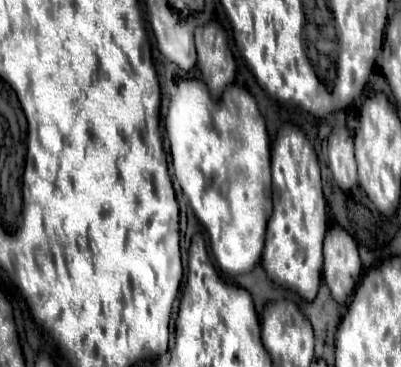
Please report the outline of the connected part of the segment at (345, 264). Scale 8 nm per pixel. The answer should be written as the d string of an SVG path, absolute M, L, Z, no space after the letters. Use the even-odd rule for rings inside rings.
M336 223L330 225L324 241L322 275L332 291L332 297L344 303L348 295L354 291L360 273L362 273L362 263L356 241L344 227Z

